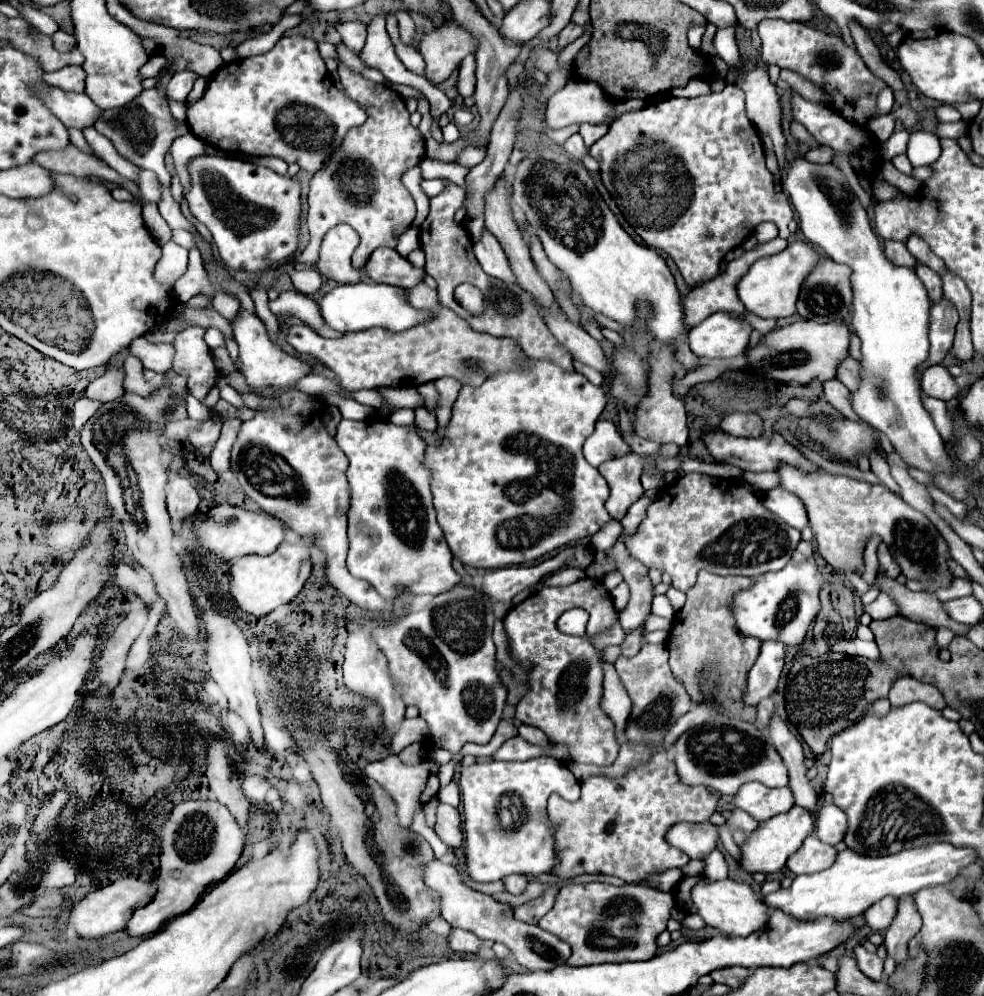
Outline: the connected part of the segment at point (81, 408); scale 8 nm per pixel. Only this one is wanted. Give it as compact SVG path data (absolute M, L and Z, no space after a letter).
M80 398L80 400L72 406L72 410L70 410L70 414L68 414L68 424L66 424L66 426L80 430L82 424L84 424L100 406L102 406L100 402L94 402L94 400L88 400L88 398Z

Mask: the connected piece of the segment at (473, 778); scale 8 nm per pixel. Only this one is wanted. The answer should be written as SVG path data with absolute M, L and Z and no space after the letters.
M540 756L524 762L486 762L472 764L460 772L460 790L464 806L464 858L472 880L494 882L508 874L548 874L556 864L552 822L546 814L546 802L550 794L560 794L572 802L580 798L580 782L568 770L568 766L556 758Z

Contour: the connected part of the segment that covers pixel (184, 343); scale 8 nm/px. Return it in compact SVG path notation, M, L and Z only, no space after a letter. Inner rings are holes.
M188 328L180 332L174 338L174 362L172 370L176 374L184 374L188 378L188 388L192 388L192 396L198 400L204 400L208 390L216 384L216 378L220 376L210 348L206 342L202 342L204 330L202 328ZM212 370L214 370L214 382L212 382Z

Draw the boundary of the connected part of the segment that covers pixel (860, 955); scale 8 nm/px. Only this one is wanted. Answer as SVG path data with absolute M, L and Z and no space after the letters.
M856 946L854 948L854 958L858 962L858 968L872 980L882 980L882 958L878 954L872 954L872 952L866 952L862 946Z

